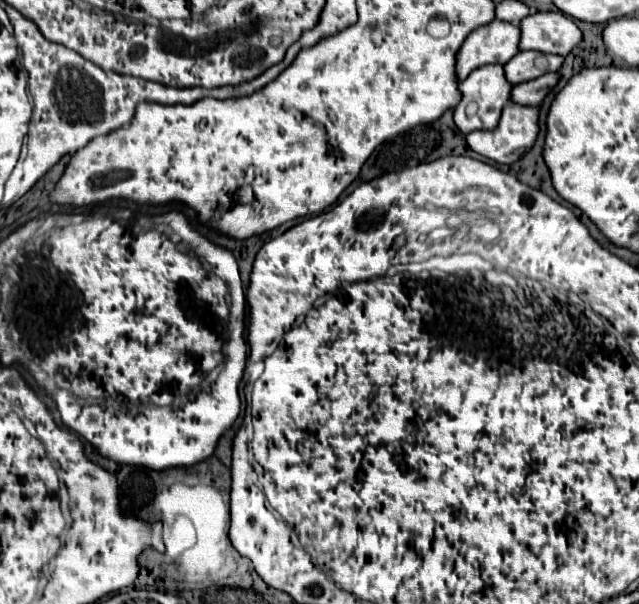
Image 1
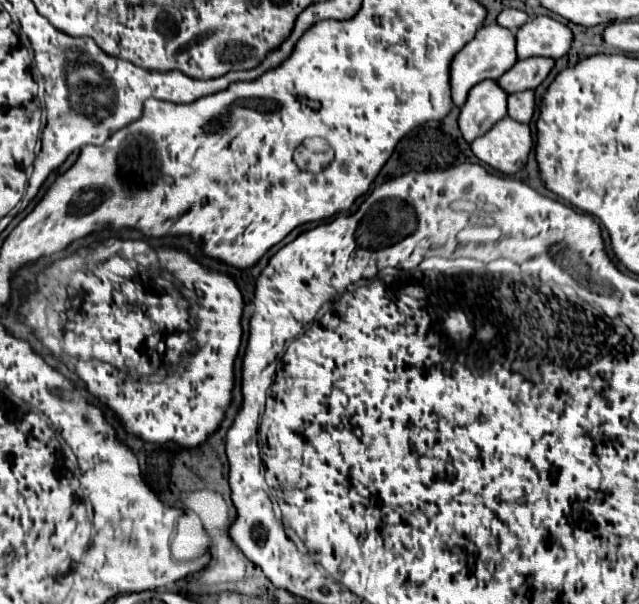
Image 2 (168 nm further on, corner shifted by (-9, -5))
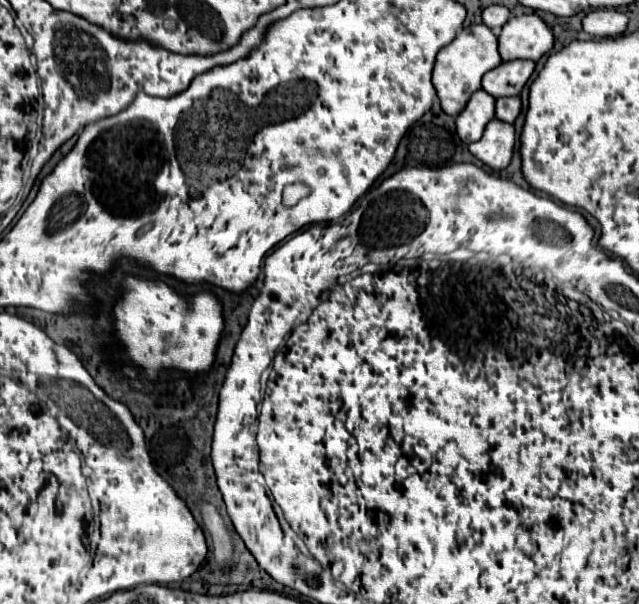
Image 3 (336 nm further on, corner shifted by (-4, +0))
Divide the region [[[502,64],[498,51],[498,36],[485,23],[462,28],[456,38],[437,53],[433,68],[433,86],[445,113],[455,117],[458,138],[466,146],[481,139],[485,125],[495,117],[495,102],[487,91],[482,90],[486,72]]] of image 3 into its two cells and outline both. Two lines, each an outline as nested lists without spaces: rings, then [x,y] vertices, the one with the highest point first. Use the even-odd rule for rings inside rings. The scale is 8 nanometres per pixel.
[[[485,23],[472,24],[462,28],[456,38],[437,53],[433,68],[433,86],[445,113],[457,117],[476,90],[482,89],[486,72],[502,64],[498,51],[498,36]]]
[[[476,90],[455,117],[458,138],[466,146],[481,139],[485,125],[495,117],[495,102],[487,91]]]

